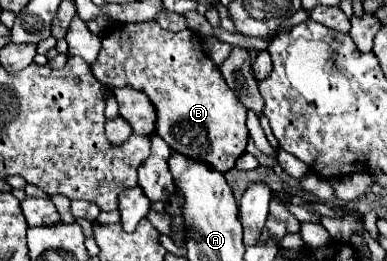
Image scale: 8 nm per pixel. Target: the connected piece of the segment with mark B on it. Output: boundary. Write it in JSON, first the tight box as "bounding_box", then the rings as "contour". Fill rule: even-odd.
{"bounding_box":[91,20,249,174],"contour":[[[153,20],[113,26],[101,38],[101,50],[97,60],[91,64],[91,72],[99,78],[101,84],[109,88],[129,86],[147,94],[157,110],[155,132],[169,144],[173,152],[183,154],[195,162],[209,164],[223,174],[231,170],[235,166],[235,160],[245,152],[249,140],[249,130],[245,126],[247,110],[237,102],[237,96],[221,78],[215,62],[205,54],[201,38],[193,30],[185,28],[181,32],[167,32]]]}

